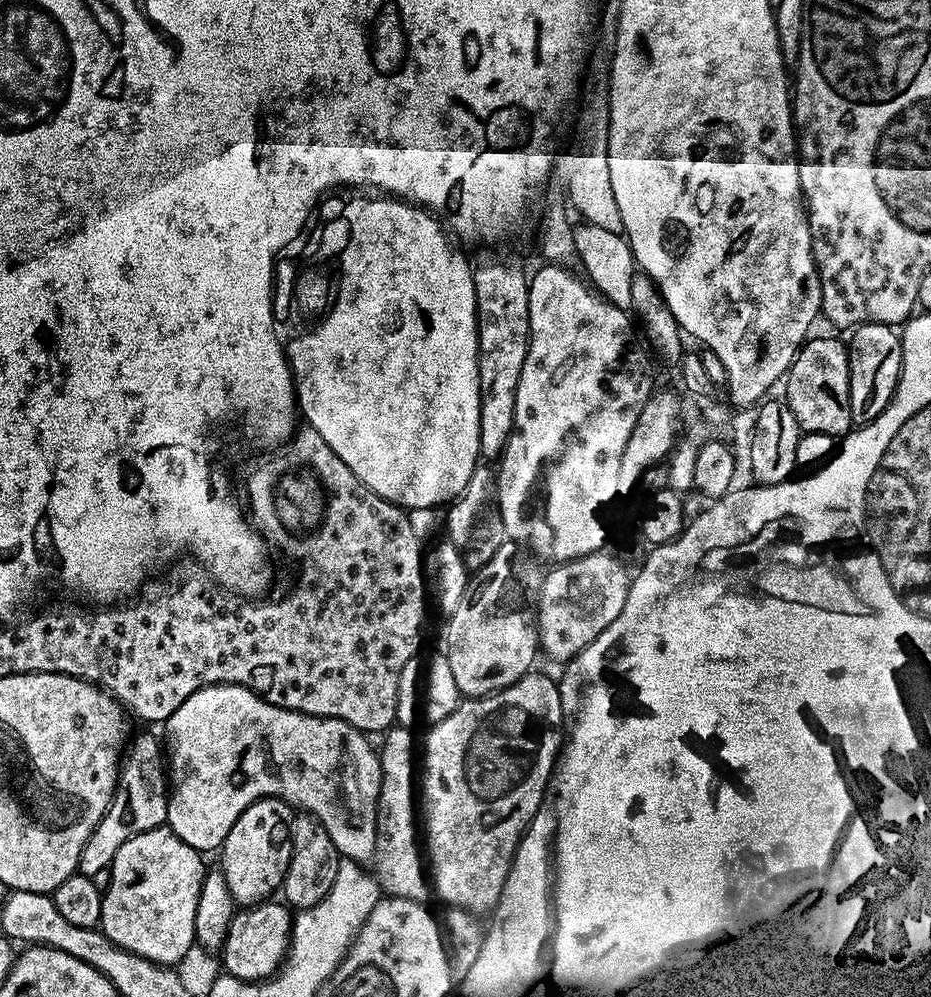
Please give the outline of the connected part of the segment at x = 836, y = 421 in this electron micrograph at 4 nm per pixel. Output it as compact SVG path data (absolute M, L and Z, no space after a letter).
M815 336L801 344L800 353L788 367L783 395L790 410L794 410L794 418L798 418L801 433L830 434L843 438L854 427L850 408L849 345L832 336Z

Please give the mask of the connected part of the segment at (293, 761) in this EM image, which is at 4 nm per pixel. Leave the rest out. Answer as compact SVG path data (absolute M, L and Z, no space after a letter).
M211 684L205 688L199 688L174 714L170 714L168 720L163 721L162 728L168 731L168 744L166 740L166 760L170 765L170 787L168 790L168 818L167 827L186 846L201 854L207 852L215 853L223 844L226 834L238 822L238 818L247 810L255 800L271 798L274 800L285 800L289 806L296 810L308 812L322 826L326 826L326 834L330 834L330 842L340 851L341 857L345 860L353 860L355 864L367 865L376 854L376 803L380 797L380 758L377 749L372 749L372 744L367 735L358 731L354 726L342 722L338 718L322 718L321 716L307 716L301 712L291 712L285 708L274 706L266 702L260 696L255 696L248 688L243 688L241 684Z

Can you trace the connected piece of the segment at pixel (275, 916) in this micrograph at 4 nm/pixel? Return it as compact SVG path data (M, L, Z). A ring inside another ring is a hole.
M272 903L244 906L233 915L222 949L223 971L227 975L239 980L266 980L276 975L277 968L284 963L284 955L288 953L288 943L292 937L293 913L283 903Z

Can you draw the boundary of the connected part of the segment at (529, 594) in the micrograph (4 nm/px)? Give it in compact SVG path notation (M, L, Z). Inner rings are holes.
M504 542L512 544L504 544L488 561L484 564L484 569L480 573L475 573L474 579L470 584L470 591L468 596L462 602L462 607L459 610L454 610L447 617L448 620L448 649L446 655L450 662L450 670L454 673L454 682L458 682L459 690L463 697L472 699L474 697L488 696L492 692L498 692L504 688L514 686L514 682L518 682L523 676L527 676L529 672L533 671L536 660L536 655L541 655L542 649L540 647L540 595L544 589L544 577L546 575L546 568L540 565L540 560L528 548L523 548L523 543L520 542Z

